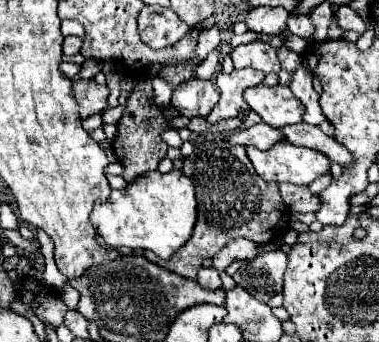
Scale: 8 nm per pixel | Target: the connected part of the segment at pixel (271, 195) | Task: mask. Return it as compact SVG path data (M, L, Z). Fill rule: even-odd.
M209 138L195 144L195 150L185 158L183 174L191 176L197 192L197 222L193 236L169 260L159 260L153 252L143 256L183 278L197 280L197 270L203 258L213 258L227 242L249 238L257 244L279 240L289 230L289 208L283 204L277 184L257 176L243 146L229 146L221 138Z

